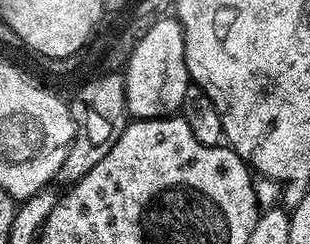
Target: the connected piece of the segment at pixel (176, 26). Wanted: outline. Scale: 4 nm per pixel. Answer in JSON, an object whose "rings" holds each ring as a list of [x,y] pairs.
{"rings":[[[175,16],[157,17],[153,26],[138,38],[123,66],[122,76],[124,107],[133,118],[145,121],[155,117],[170,117],[181,112],[184,101],[188,97],[190,78],[186,67],[184,32]]]}

